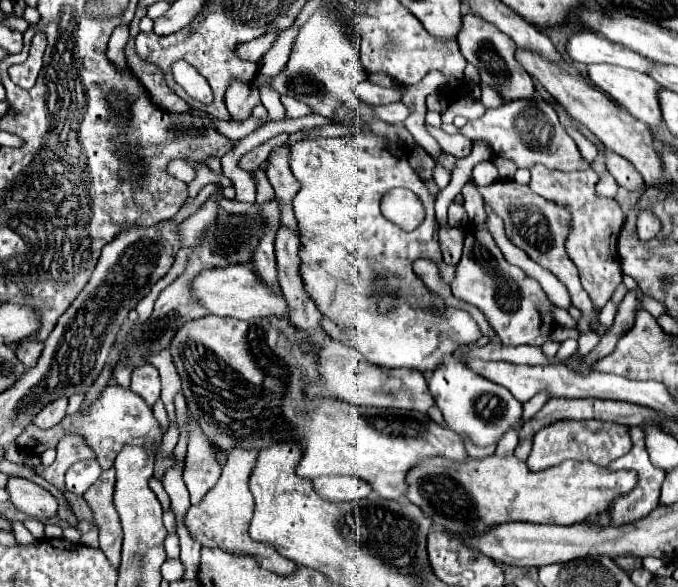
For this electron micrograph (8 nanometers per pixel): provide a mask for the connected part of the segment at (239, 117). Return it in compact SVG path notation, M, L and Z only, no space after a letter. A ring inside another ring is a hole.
M233 81L229 85L229 91L225 93L225 103L231 113L231 121L241 123L251 115L253 107L259 105L261 101L259 101L259 91L255 85L245 87L245 83Z

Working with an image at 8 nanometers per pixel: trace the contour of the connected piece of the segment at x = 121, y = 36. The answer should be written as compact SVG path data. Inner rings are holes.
M127 25L117 27L117 29L113 31L113 35L111 35L111 39L109 39L107 51L113 51L115 55L117 55L117 53L123 55L123 47L125 47L127 39L129 39L129 27L127 27Z

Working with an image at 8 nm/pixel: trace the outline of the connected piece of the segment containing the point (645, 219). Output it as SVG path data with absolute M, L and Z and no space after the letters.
M641 209L637 215L637 237L641 241L655 239L661 233L661 219L651 209Z

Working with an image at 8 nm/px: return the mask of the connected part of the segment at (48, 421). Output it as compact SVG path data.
M59 397L59 399L47 403L47 405L39 411L39 415L33 419L33 423L35 423L37 427L45 427L45 429L57 425L57 423L65 417L65 413L67 413L67 401L69 401L67 397Z

